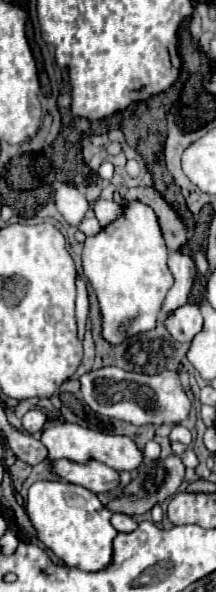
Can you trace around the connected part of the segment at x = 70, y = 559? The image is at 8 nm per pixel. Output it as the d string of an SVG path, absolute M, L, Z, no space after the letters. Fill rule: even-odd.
M38 481L28 489L26 511L38 531L38 539L52 549L64 565L90 573L102 571L110 565L114 553L112 541L118 531L110 525L112 511L88 489L64 481Z

